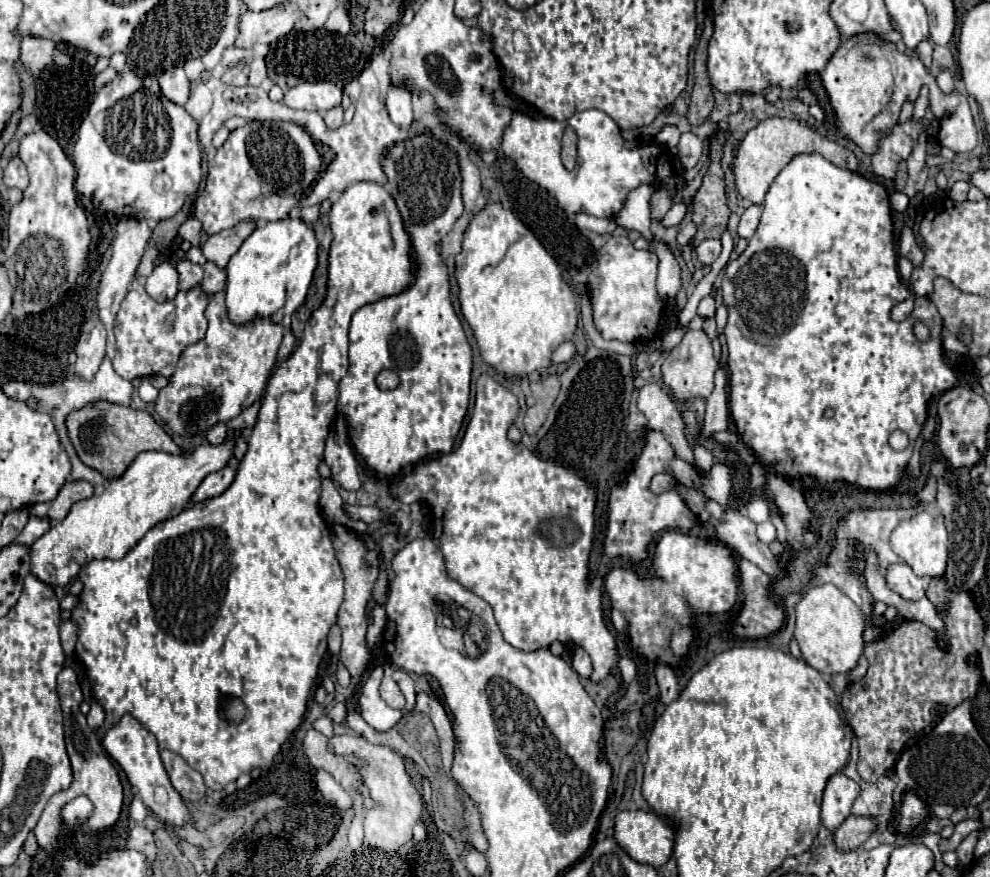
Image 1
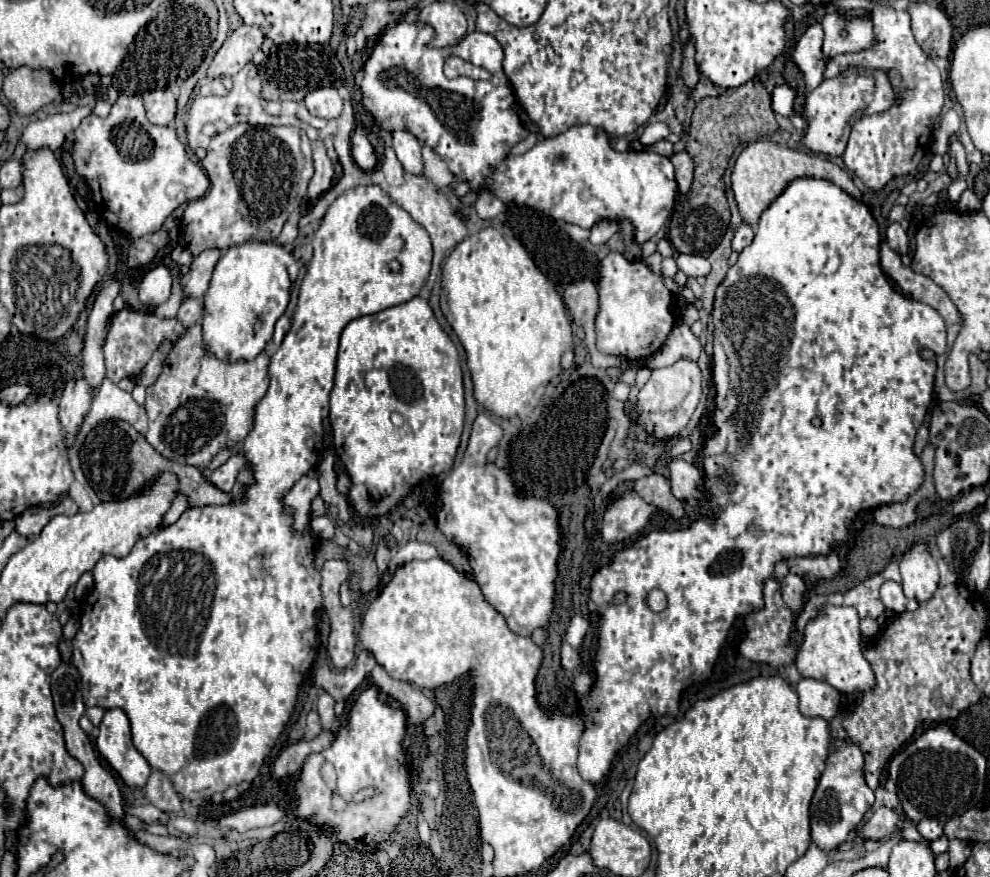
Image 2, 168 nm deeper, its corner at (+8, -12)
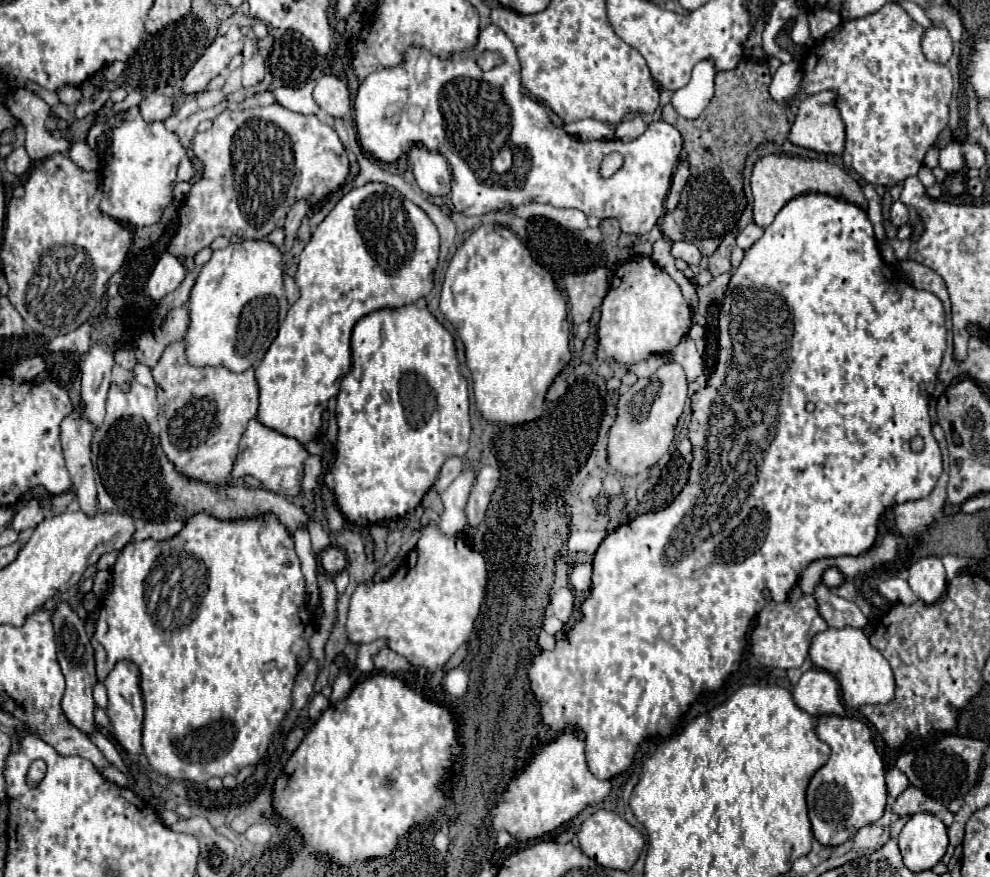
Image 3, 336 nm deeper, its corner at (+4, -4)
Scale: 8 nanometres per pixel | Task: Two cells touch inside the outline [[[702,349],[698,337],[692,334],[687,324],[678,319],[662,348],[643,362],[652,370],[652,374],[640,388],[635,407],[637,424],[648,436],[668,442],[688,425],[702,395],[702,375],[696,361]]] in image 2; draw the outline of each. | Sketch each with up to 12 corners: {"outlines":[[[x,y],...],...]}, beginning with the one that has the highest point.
{"outlines":[[[678,319],[664,345],[643,362],[650,370],[679,359],[696,361],[703,349]],[[697,361],[653,369],[637,424],[668,442],[700,402]]]}

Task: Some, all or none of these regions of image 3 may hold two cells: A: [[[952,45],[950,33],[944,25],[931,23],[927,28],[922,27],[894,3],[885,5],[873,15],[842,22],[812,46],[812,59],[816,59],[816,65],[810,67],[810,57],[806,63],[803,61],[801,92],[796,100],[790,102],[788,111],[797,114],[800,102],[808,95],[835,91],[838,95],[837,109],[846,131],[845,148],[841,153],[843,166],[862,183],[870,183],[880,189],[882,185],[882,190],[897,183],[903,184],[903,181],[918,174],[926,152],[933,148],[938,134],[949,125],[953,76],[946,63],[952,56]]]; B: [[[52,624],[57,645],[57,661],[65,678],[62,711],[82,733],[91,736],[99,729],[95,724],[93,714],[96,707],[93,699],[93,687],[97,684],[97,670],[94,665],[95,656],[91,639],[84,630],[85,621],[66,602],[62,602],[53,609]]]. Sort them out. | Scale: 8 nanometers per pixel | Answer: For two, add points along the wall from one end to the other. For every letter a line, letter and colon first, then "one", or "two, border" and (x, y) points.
A: two, border (925, 28), (920, 39), (923, 53), (929, 59), (945, 64)
B: one

